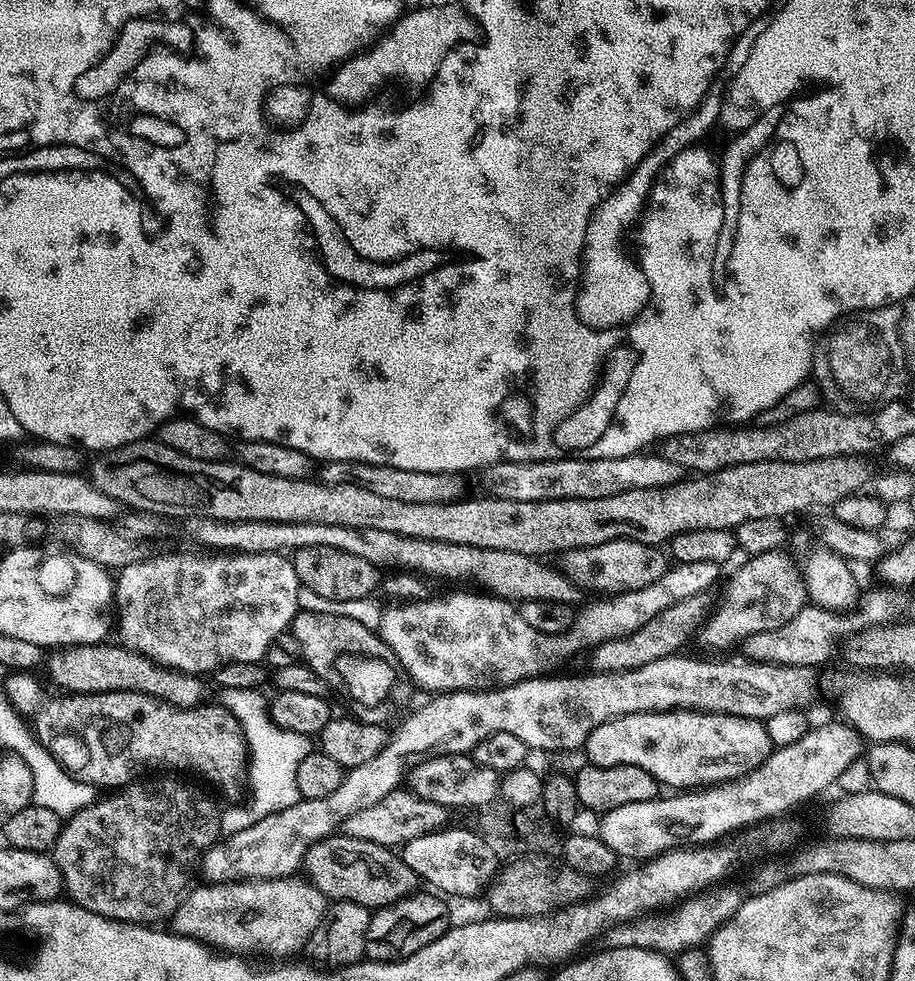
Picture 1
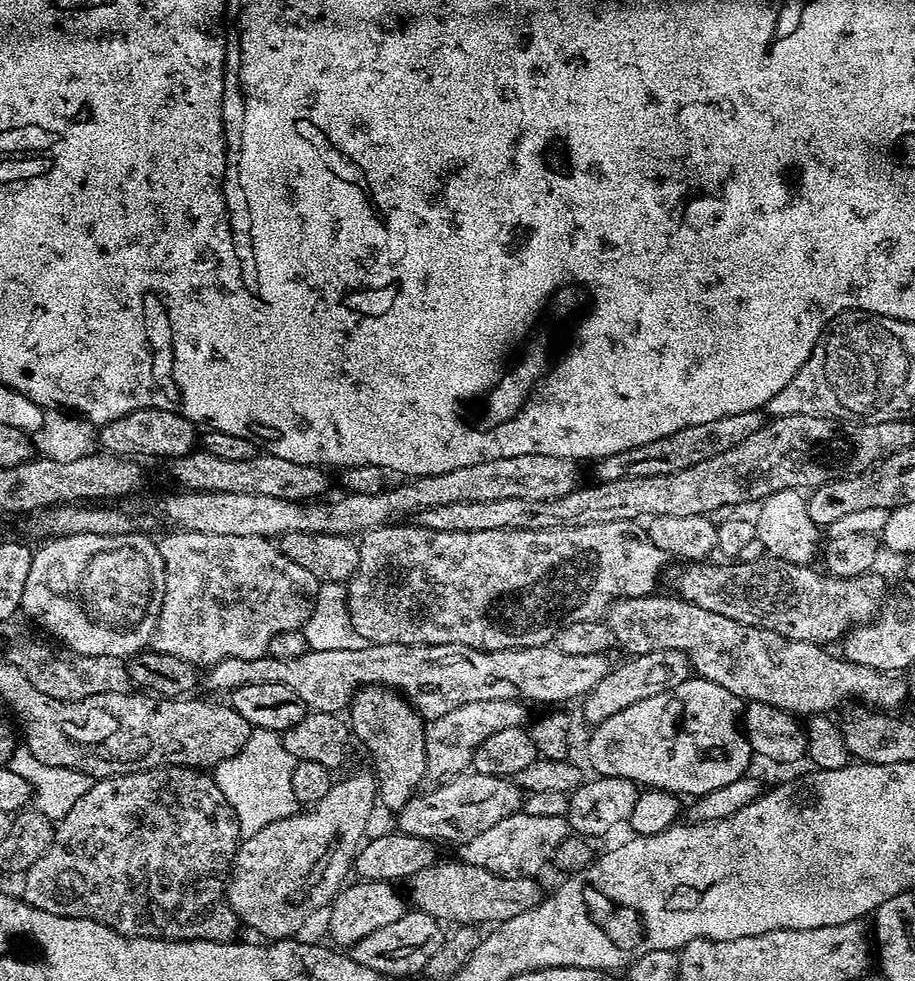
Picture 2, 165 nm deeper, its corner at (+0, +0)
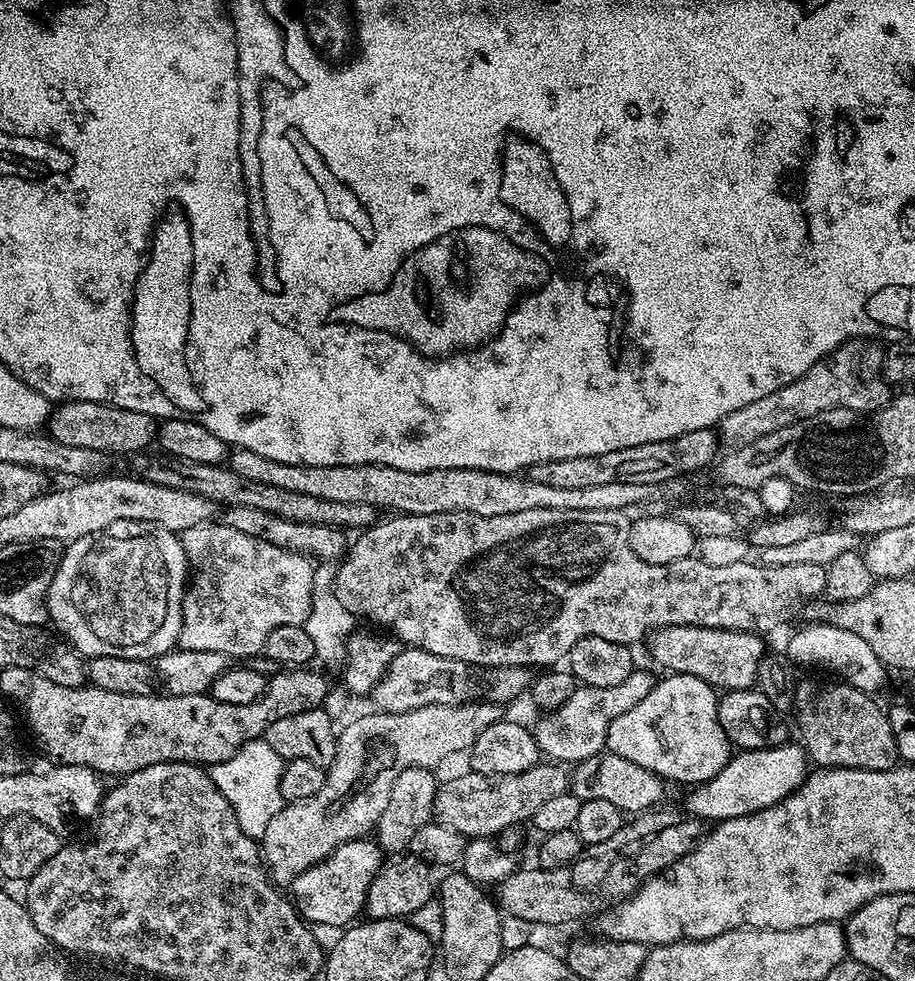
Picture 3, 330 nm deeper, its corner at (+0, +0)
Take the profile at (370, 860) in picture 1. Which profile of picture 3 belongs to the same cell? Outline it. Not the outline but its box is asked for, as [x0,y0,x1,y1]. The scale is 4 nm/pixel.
[494,811,702,926]

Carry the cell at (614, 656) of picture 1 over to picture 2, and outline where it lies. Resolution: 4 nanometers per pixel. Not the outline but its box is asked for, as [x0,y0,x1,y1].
[202,644,614,721]

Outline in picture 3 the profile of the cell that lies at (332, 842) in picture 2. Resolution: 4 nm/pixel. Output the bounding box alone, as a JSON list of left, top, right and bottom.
[259,702,502,886]

